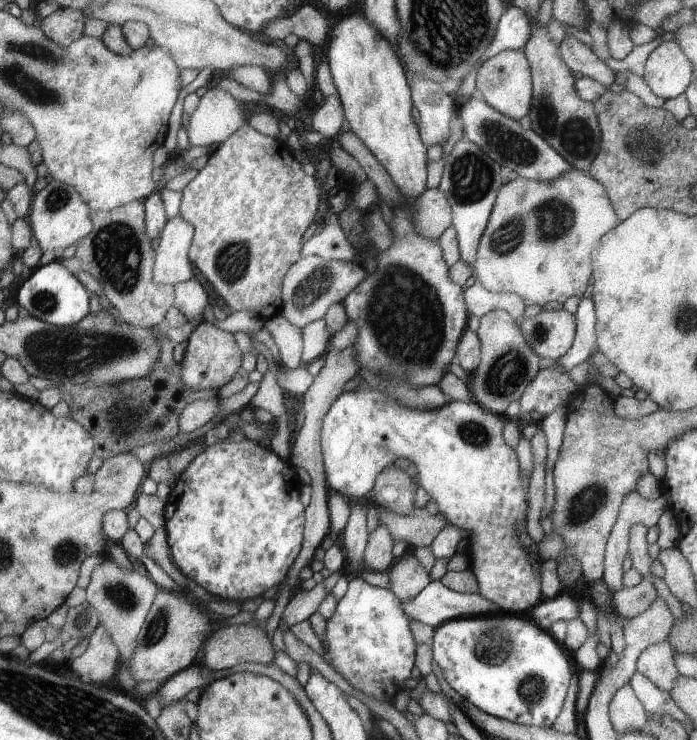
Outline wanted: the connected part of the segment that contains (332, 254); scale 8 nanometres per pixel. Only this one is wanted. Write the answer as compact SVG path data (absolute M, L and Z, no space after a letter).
M332 210L327 213L322 232L304 243L302 256L320 256L325 260L354 262L358 258L339 224L339 216Z

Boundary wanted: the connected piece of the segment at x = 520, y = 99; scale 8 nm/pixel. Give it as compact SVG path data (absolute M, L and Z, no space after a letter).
M505 50L484 61L476 76L476 94L500 114L520 121L531 112L534 101L534 79L525 50Z

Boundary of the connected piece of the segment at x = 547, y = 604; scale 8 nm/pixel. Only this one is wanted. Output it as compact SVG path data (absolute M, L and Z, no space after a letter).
M562 590L552 600L542 600L535 608L530 609L526 614L532 618L532 622L542 630L550 631L551 625L558 621L572 620L579 618L580 600L574 598L568 591Z

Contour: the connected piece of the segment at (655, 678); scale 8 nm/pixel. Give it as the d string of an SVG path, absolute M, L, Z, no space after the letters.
M668 641L650 645L637 660L637 671L648 679L649 687L658 687L670 692L679 675L675 652Z

